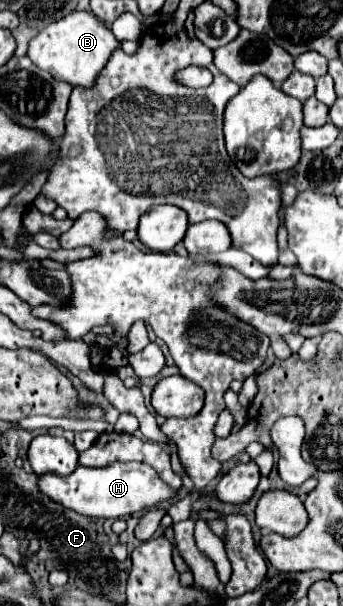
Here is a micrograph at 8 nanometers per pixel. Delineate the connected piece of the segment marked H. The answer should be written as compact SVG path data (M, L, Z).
M114 463L112 467L104 469L90 469L90 467L76 467L70 475L40 475L38 489L42 495L50 497L52 501L88 517L124 517L146 507L154 507L162 501L168 501L176 495L164 481L152 471L152 467L144 463Z

